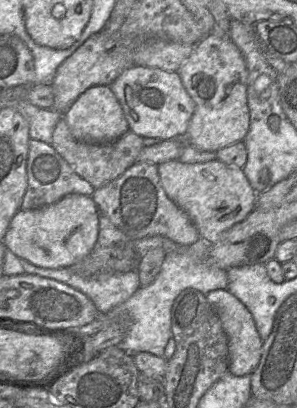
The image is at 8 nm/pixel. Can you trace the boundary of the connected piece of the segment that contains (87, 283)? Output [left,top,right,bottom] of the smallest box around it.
[21,259,140,314]

